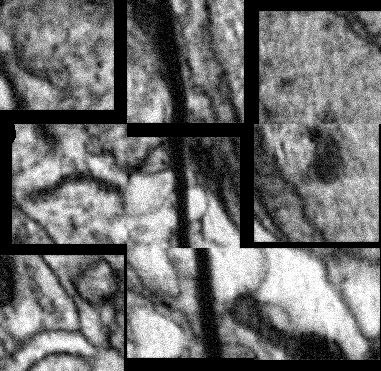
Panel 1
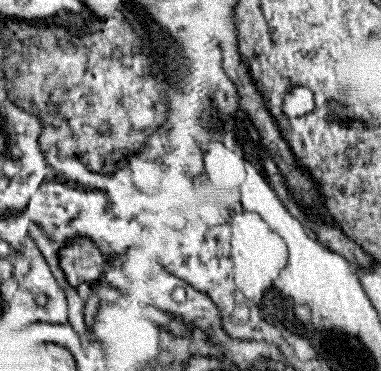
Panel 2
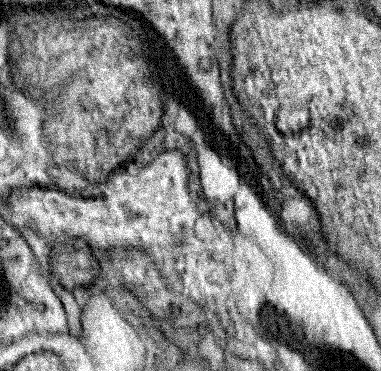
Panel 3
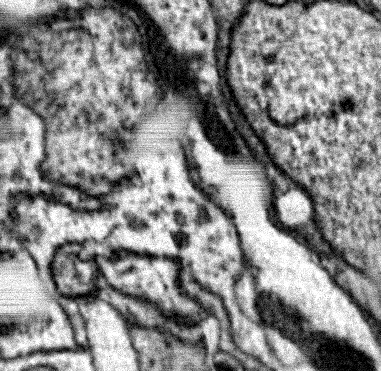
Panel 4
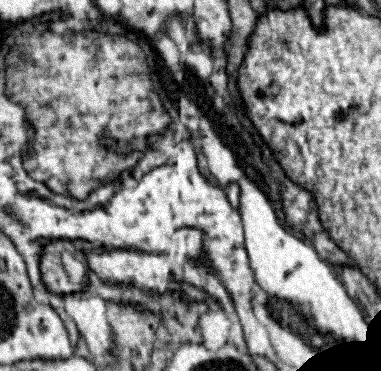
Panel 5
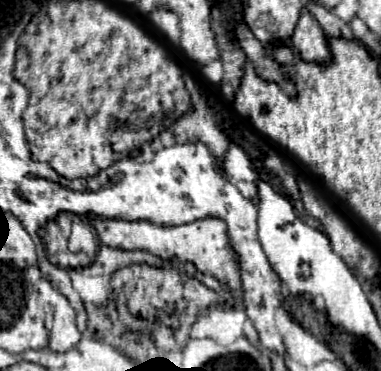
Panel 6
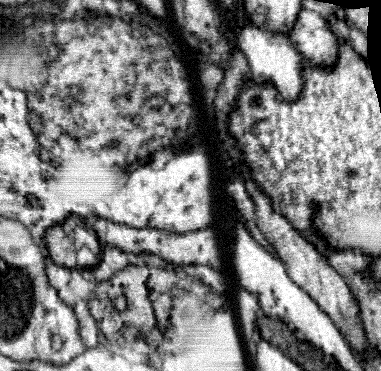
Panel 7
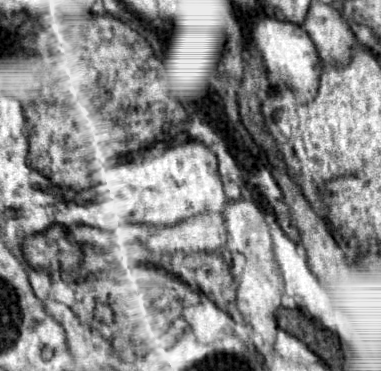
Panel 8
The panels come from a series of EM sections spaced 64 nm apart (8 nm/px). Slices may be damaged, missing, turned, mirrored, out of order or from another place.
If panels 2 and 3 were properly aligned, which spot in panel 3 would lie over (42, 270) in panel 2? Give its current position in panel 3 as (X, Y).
(39, 276)

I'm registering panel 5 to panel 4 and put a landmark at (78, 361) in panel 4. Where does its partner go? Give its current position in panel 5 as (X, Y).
(72, 362)

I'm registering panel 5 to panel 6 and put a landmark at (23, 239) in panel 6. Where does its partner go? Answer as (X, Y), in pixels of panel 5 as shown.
(13, 261)

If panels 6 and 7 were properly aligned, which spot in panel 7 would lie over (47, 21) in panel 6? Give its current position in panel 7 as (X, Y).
(39, 38)

